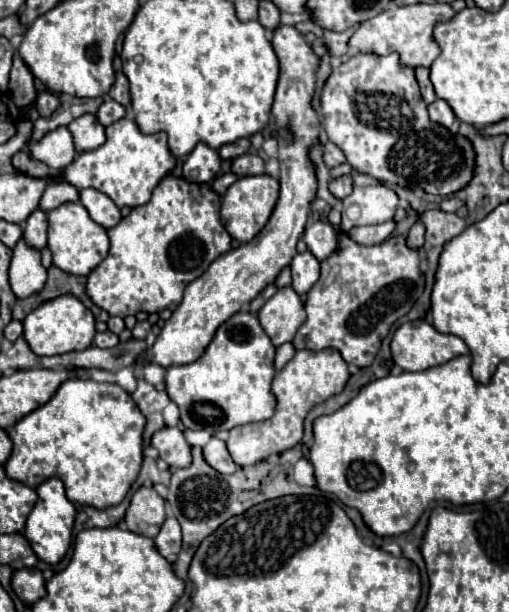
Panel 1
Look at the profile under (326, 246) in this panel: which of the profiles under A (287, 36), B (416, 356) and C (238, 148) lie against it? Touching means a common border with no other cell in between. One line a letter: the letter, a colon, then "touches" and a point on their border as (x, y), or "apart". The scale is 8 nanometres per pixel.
A: touches (305, 228)
B: apart
C: apart

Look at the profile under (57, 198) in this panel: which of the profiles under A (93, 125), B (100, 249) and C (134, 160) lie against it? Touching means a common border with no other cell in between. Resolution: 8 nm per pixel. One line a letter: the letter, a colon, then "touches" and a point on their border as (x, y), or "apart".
A: apart
B: touches (61, 204)
C: touches (67, 183)

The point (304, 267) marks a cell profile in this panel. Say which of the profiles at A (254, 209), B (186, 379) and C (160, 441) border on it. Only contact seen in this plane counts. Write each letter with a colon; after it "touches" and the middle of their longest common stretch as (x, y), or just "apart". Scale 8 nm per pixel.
A: apart
B: apart
C: apart

